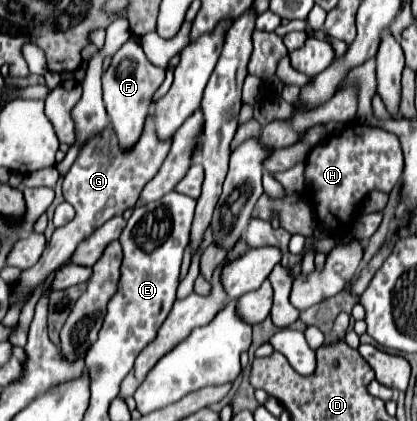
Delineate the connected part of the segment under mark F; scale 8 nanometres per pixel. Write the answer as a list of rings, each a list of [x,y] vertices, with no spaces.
[[[129,39],[115,52],[113,62],[103,71],[101,80],[105,108],[107,108],[107,114],[113,122],[113,130],[115,130],[117,140],[123,146],[123,150],[129,150],[139,140],[145,120],[149,116],[149,108],[153,104],[153,94],[161,86],[163,78],[165,78],[165,70],[153,66],[145,58],[141,45],[133,39]]]

